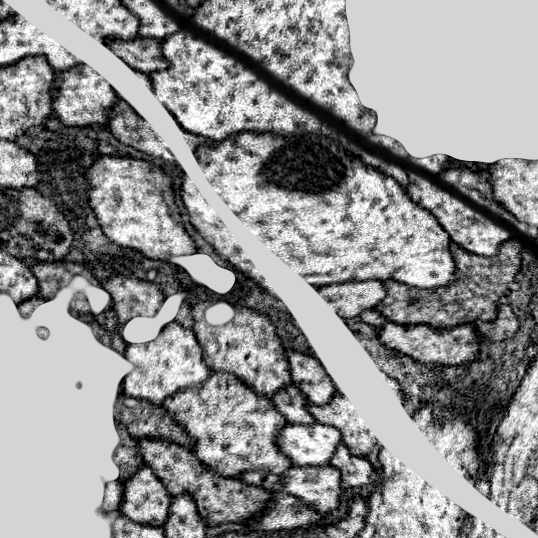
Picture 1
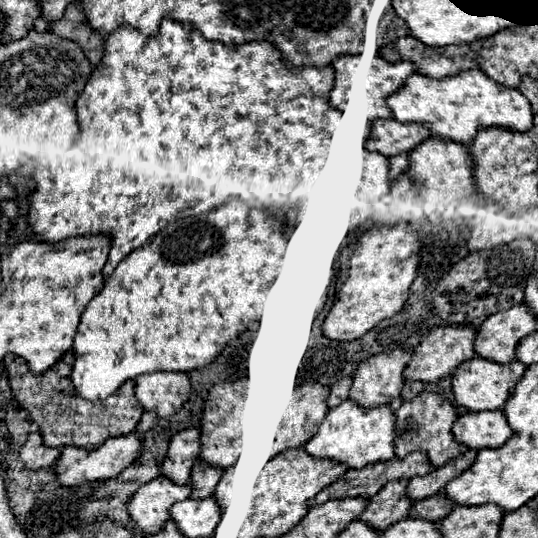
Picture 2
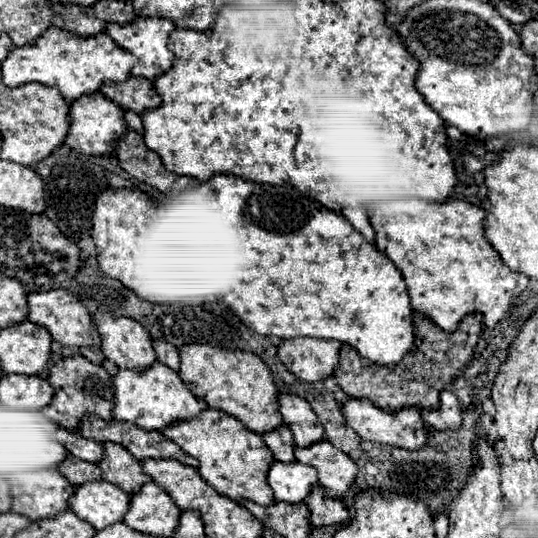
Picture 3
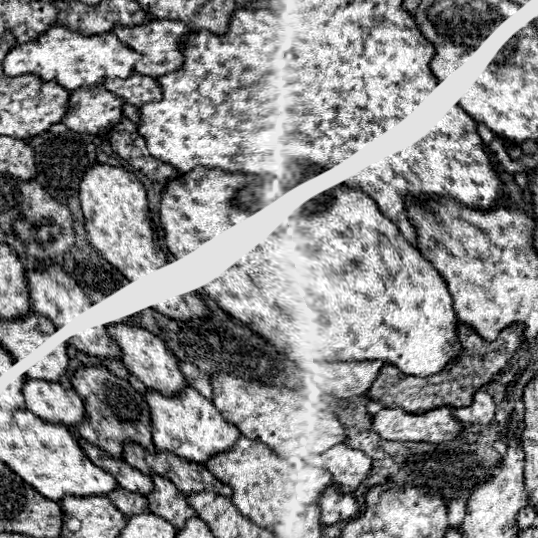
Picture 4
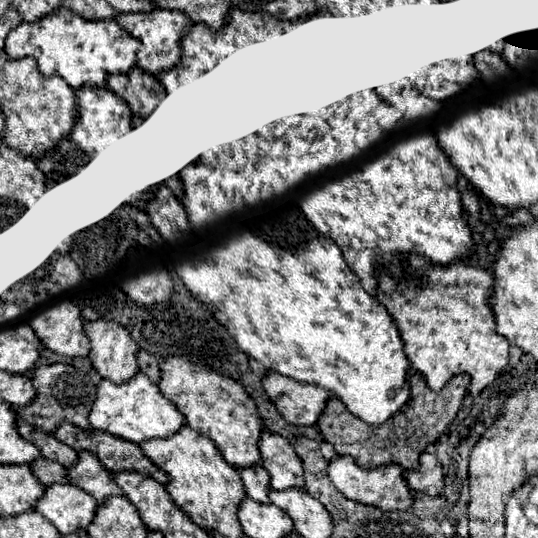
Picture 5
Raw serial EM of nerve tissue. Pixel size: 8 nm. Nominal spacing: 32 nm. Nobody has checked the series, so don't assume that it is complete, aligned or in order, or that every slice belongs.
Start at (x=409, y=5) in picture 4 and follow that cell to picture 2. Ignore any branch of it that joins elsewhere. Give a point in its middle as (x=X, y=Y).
(x=72, y=27)

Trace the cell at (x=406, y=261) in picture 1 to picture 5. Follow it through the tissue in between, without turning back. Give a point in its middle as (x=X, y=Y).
(x=287, y=295)

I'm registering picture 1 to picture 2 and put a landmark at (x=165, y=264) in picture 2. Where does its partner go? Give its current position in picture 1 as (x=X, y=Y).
(x=343, y=189)

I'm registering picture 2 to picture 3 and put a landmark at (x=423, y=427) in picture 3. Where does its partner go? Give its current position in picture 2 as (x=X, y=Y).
(x=55, y=466)

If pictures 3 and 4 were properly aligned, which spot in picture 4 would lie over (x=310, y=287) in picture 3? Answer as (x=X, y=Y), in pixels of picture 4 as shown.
(x=354, y=303)

